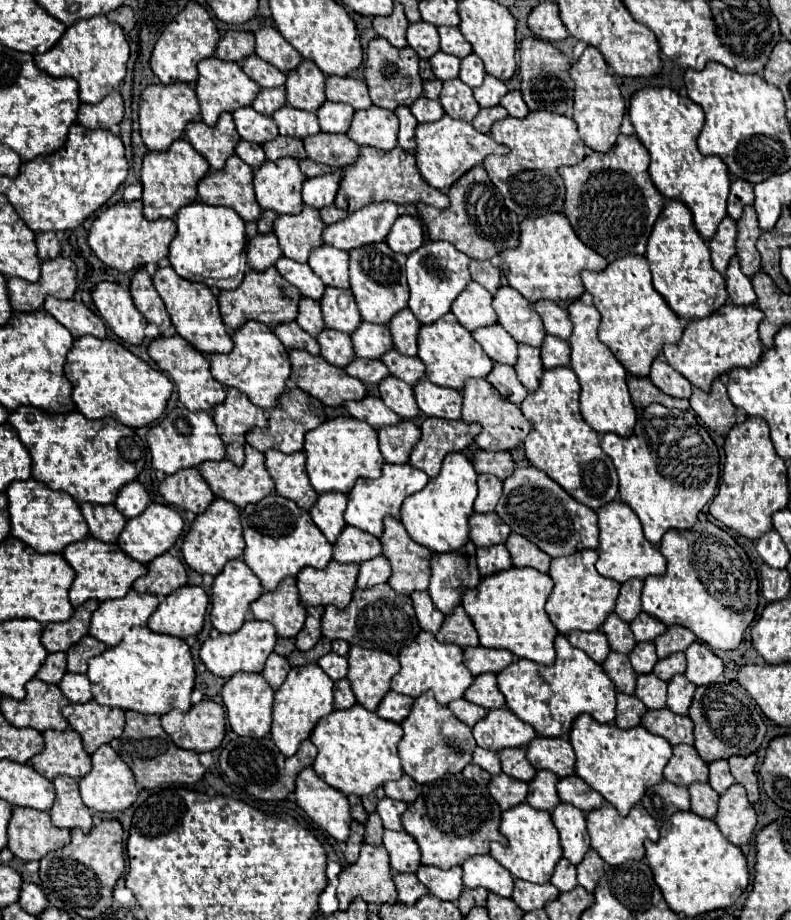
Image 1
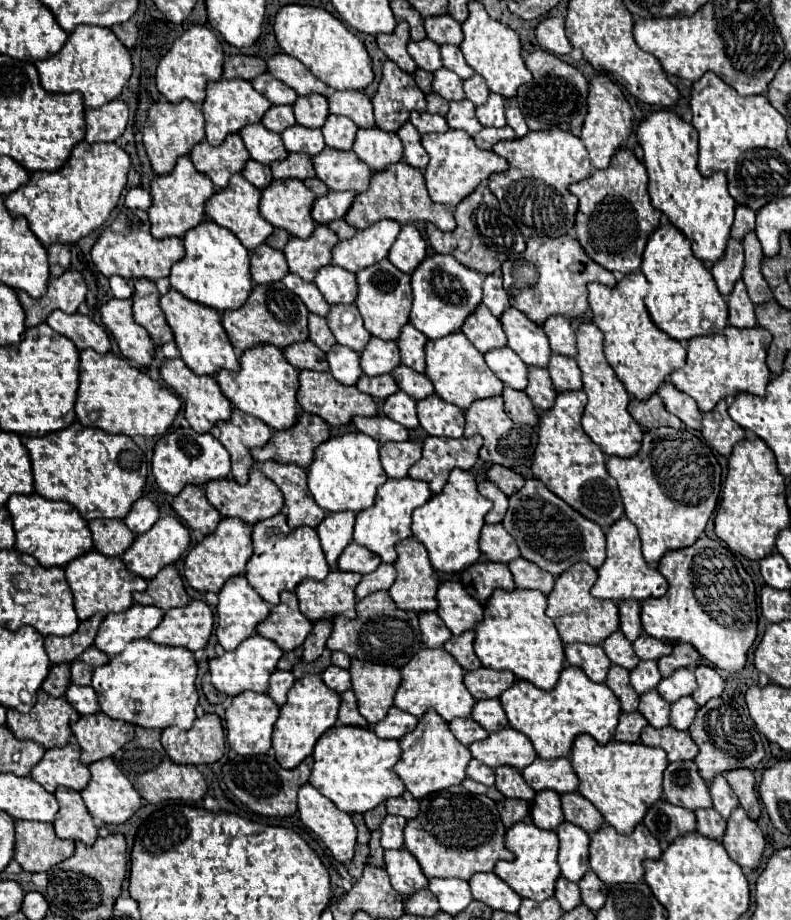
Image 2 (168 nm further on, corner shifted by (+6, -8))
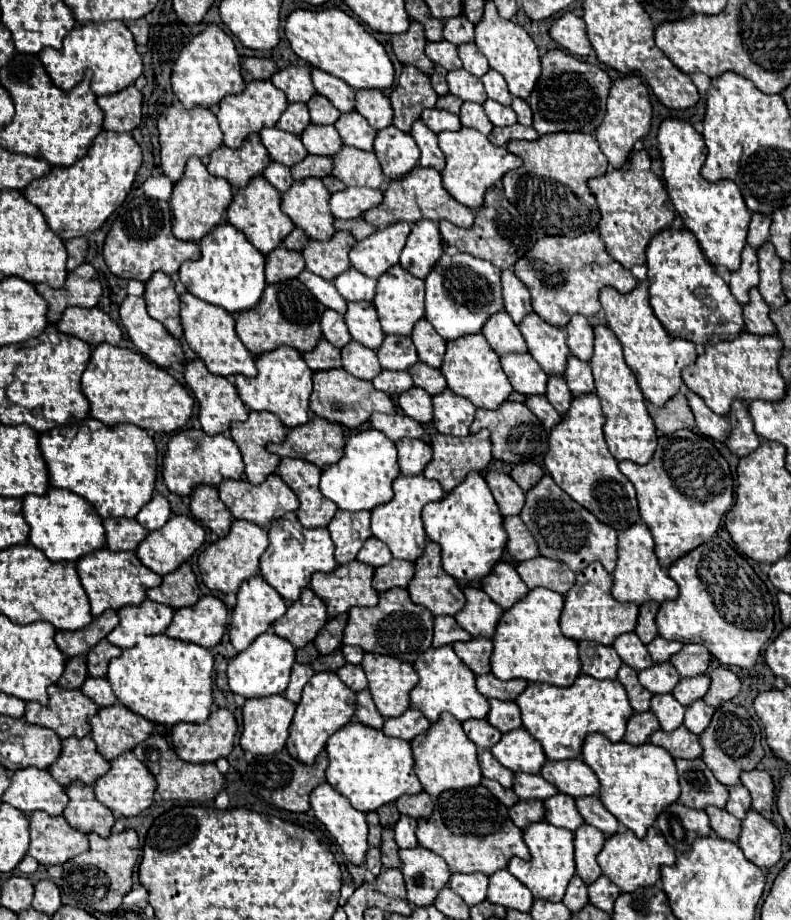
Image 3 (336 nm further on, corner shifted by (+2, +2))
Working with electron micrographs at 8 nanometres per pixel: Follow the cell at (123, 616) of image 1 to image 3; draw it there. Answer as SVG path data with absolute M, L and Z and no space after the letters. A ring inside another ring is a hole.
M142 601L140 605L128 605L118 609L118 627L108 633L108 641L120 649L126 649L136 643L138 635L156 635L164 633L170 625L174 609L156 601Z

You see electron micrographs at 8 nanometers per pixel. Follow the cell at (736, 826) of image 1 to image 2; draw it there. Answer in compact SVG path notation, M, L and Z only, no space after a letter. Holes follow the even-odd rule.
M738 807L726 827L726 835L722 839L724 849L730 859L736 861L744 869L758 869L762 861L762 853L766 849L766 839L756 821L752 821L742 807Z

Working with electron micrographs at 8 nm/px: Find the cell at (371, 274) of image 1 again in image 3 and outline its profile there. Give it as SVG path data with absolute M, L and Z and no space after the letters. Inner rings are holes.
M394 265L386 273L382 273L376 283L378 289L372 303L378 311L382 331L386 335L410 335L414 323L424 317L424 281L406 273L406 269L402 269L400 265Z

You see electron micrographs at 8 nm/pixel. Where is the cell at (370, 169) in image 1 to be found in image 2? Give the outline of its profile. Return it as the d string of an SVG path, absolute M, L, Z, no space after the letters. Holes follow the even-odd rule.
M400 161L396 165L390 165L382 173L374 173L368 191L356 195L354 205L350 207L350 211L344 217L344 221L350 223L356 229L366 229L366 227L374 225L376 221L382 221L382 219L392 219L392 221L398 221L398 223L428 221L428 223L434 223L436 227L440 227L442 231L454 231L454 227L456 227L452 209L446 207L446 205L434 203L428 197L426 181L424 181L422 171L410 167L404 161Z

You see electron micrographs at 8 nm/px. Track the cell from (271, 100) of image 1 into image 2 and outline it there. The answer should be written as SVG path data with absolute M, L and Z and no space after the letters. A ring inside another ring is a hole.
M274 105L268 109L268 113L262 119L262 125L274 133L282 133L286 127L296 125L294 111L290 105Z

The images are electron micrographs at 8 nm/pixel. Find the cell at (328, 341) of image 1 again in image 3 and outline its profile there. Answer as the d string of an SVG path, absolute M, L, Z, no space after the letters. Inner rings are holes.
M350 341L348 345L344 345L340 349L340 355L342 355L342 367L358 377L358 379L374 379L374 375L378 375L382 371L382 367L378 365L378 357L376 357L376 351L356 343L356 341Z

